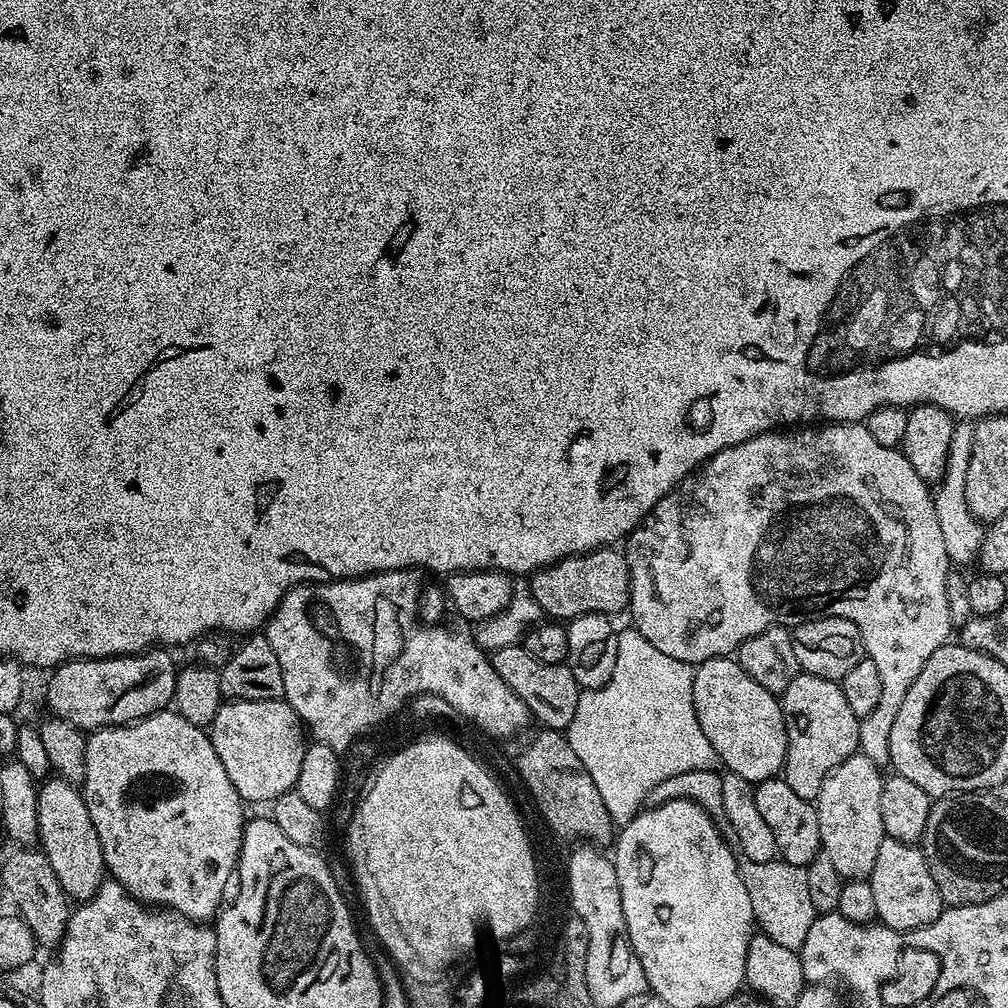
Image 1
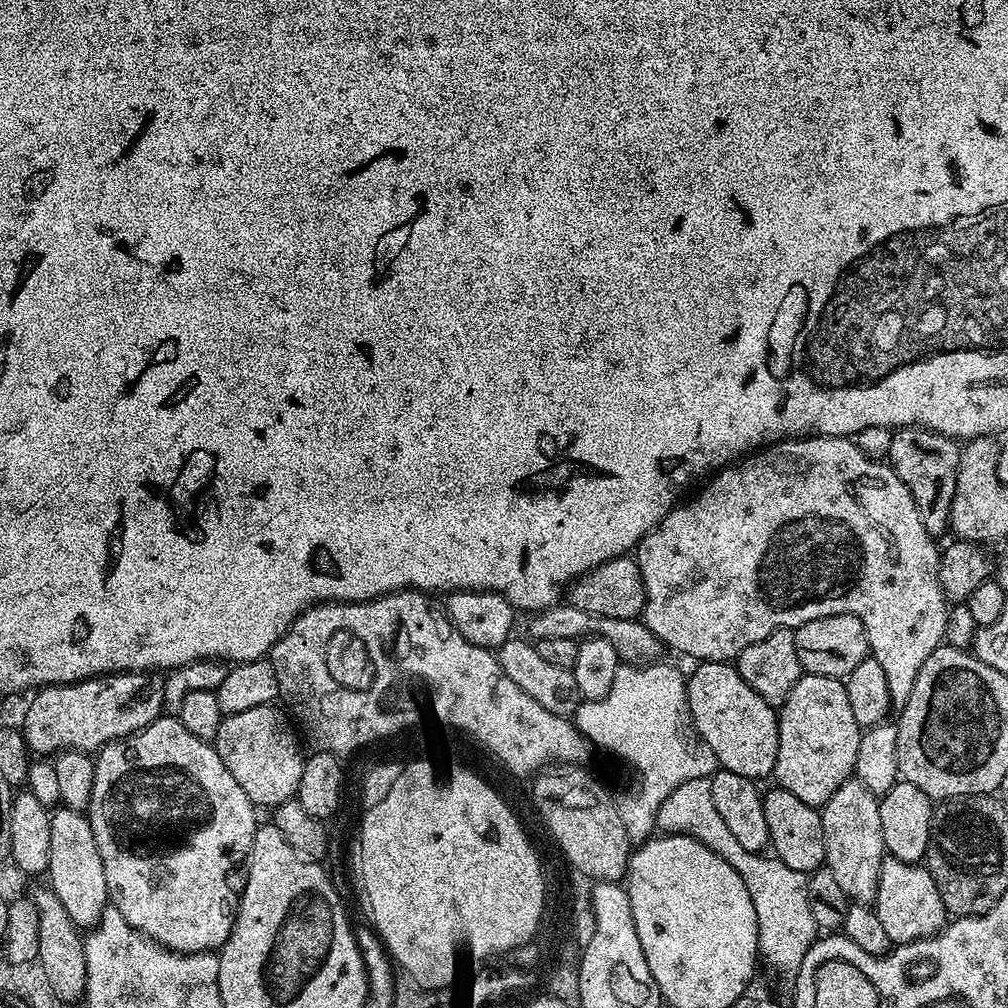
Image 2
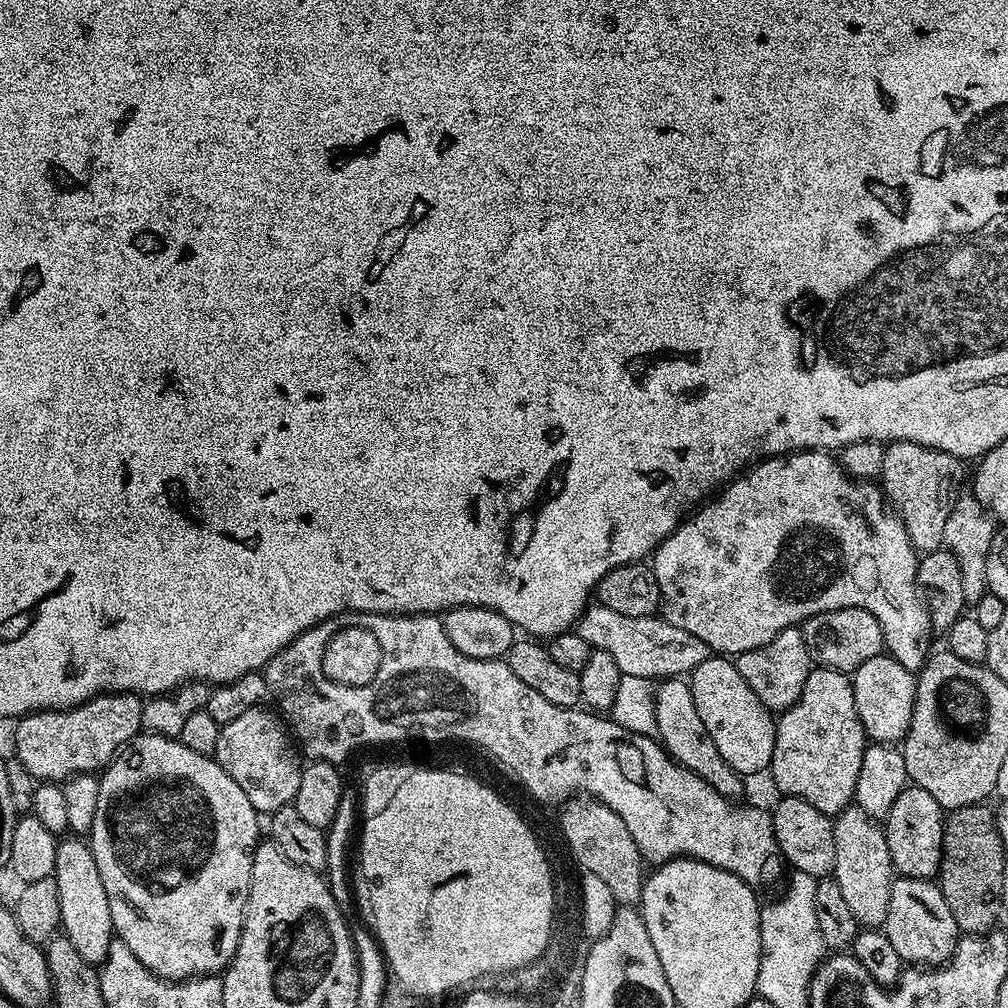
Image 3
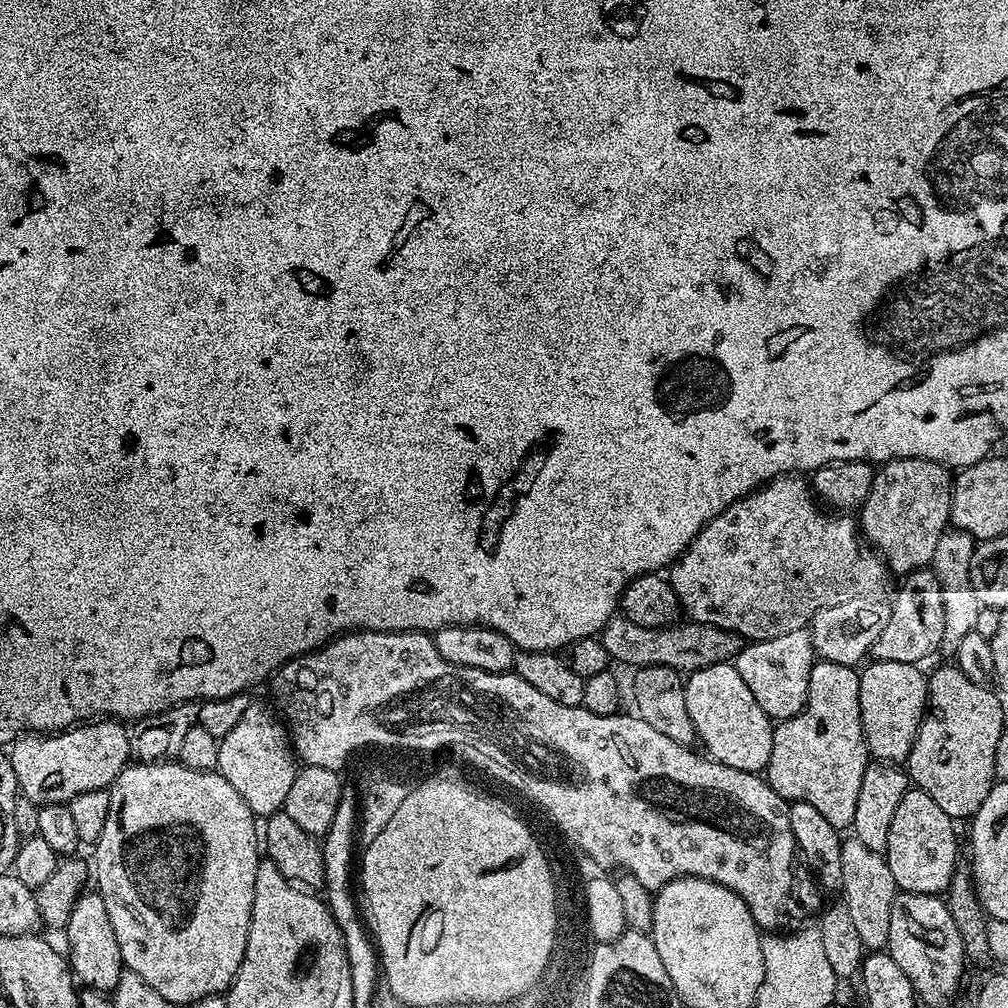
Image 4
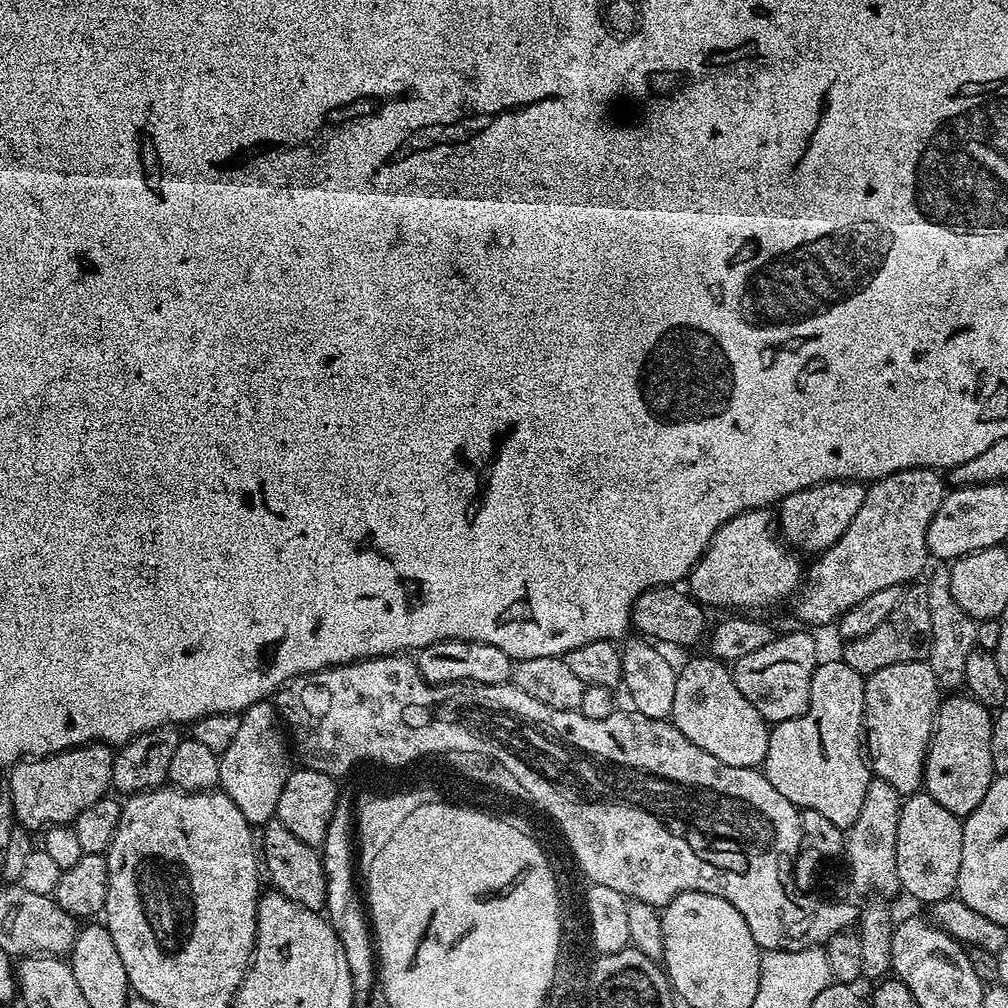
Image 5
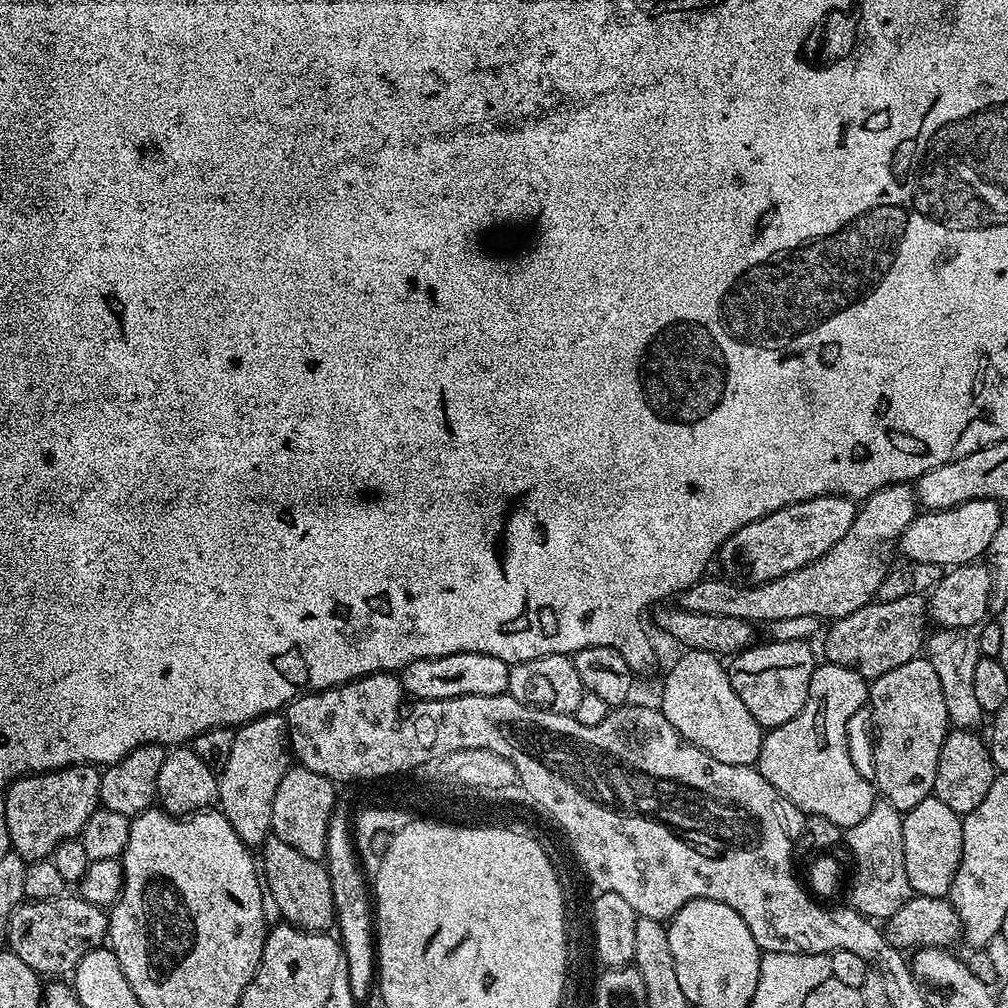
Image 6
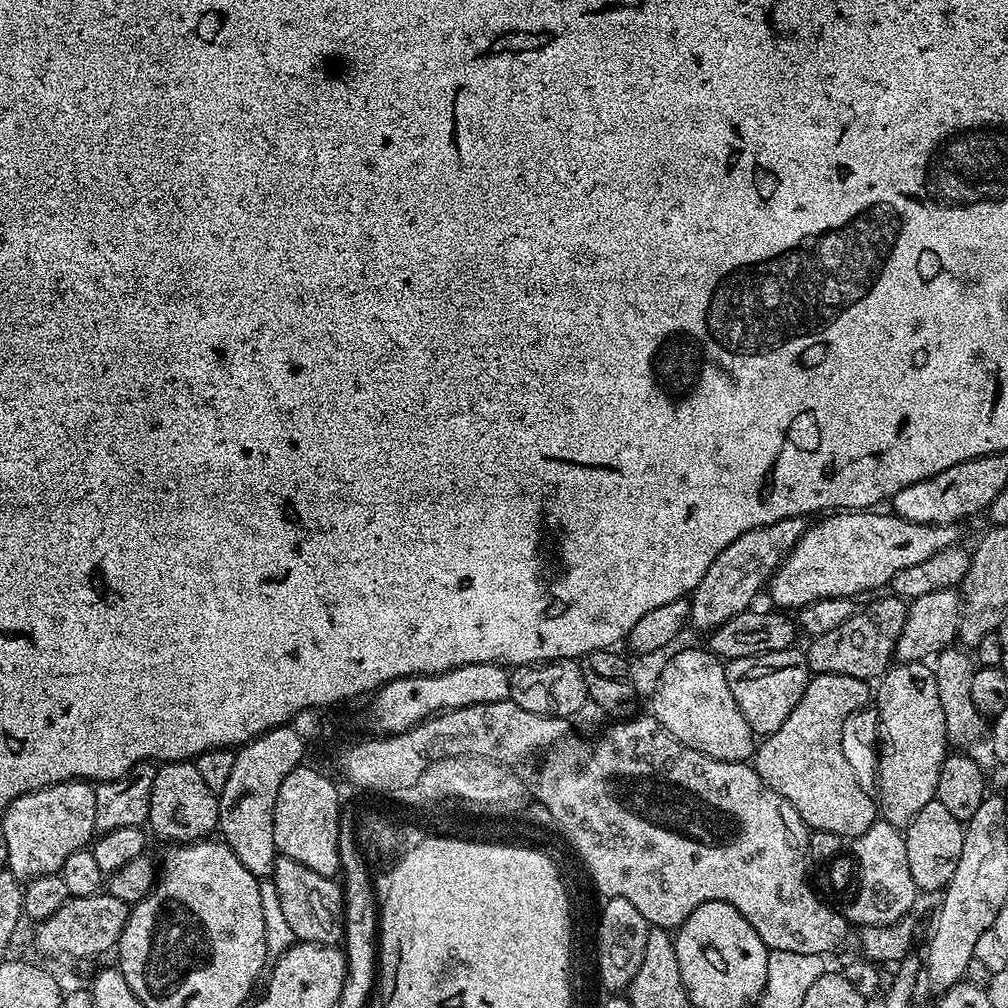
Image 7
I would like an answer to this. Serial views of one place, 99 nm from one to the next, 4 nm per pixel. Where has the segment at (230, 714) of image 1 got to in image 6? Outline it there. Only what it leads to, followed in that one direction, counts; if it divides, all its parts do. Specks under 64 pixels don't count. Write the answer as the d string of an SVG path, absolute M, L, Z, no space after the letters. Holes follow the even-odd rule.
M280 714L259 716L257 720L239 725L235 734L230 759L218 776L218 808L228 819L230 826L234 826L234 834L238 834L244 844L260 846L272 836L274 794L278 794L278 785L290 767L288 722Z

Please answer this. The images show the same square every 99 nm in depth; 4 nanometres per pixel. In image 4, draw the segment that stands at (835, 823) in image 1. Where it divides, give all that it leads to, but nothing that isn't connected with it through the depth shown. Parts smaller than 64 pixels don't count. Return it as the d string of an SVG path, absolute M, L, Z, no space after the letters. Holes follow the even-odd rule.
M849 838L841 843L840 862L842 866L840 892L844 894L842 903L857 928L858 938L867 951L881 951L887 947L890 910L893 909L893 900L898 894L887 859L881 853L862 846L860 840Z

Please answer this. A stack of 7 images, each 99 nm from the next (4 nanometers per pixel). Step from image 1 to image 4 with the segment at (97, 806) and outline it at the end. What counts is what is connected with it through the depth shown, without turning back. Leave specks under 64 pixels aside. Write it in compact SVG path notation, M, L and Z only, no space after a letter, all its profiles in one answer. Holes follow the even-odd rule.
M172 760L129 763L128 767L118 774L108 793L110 815L106 818L102 838L98 838L94 845L96 851L94 888L100 893L102 902L106 906L106 914L110 914L110 926L114 926L114 938L118 938L118 950L122 950L125 969L138 974L138 978L142 978L146 986L158 990L158 994L162 994L164 1000L174 1002L178 1006L190 1006L195 1000L227 993L242 966L248 945L254 882L262 859L262 852L258 847L257 817L252 815L250 806L246 806L238 790L234 790L234 786L230 786L230 782L226 782L226 778L221 776L219 771L191 768Z

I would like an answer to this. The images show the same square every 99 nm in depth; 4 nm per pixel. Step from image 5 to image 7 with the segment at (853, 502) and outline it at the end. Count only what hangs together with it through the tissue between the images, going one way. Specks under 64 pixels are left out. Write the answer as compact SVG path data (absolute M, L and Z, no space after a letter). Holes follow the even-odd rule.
M803 516L782 518L782 522L774 522L770 526L758 526L754 530L746 530L714 562L710 562L710 570L702 574L702 582L698 582L695 592L690 596L690 624L701 634L722 626L734 614L749 611L753 607L752 599L767 585L776 573L780 563L788 557L788 551L802 538L806 529Z

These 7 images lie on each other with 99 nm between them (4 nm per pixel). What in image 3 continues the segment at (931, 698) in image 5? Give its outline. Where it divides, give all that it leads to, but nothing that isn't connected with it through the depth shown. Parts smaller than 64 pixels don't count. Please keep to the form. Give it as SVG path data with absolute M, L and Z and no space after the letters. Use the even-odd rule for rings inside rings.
M881 654L862 662L851 673L854 690L854 706L864 727L864 735L878 744L899 745L908 732L914 714L916 676L891 656Z

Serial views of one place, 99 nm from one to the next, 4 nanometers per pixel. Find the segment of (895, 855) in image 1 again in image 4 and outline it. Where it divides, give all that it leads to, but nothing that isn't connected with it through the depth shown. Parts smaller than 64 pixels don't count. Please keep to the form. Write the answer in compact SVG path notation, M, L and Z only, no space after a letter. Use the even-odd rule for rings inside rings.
M900 892L890 910L890 928L886 951L910 978L921 1005L938 1006L951 998L964 976L966 961L962 938L956 929L947 903L940 896Z

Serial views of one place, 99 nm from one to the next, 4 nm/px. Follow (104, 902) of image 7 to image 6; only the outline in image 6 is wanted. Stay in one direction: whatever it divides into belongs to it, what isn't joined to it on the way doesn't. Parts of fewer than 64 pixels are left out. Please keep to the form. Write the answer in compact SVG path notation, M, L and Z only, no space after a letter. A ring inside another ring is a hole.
M63 894L56 899L24 902L12 911L8 920L7 947L30 970L44 978L64 978L75 973L87 952L101 947L109 939L109 913L83 900L78 894Z

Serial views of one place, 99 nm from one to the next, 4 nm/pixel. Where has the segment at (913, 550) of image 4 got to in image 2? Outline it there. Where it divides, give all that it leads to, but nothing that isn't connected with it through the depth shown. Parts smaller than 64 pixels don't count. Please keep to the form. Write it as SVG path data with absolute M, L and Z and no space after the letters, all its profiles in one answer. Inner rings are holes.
M897 428L892 433L887 463L891 464L898 478L906 482L910 494L914 494L914 502L920 508L922 522L934 538L940 538L940 535L944 531L947 533L950 528L948 515L952 509L954 490L958 482L960 449L961 445L951 436L931 432L928 428Z

